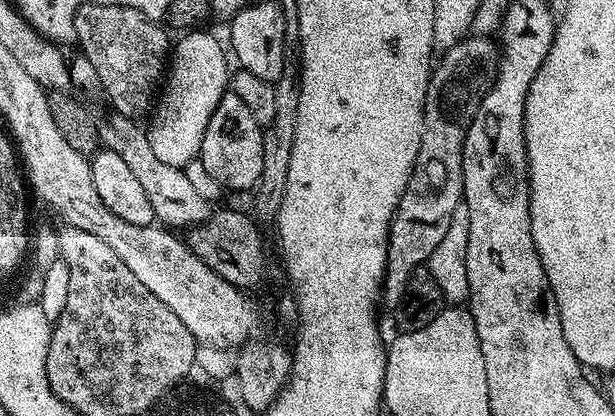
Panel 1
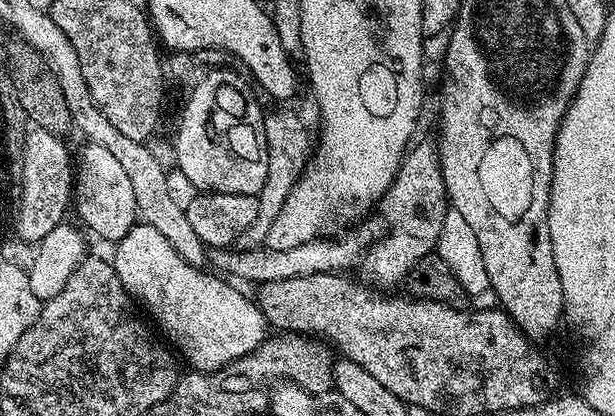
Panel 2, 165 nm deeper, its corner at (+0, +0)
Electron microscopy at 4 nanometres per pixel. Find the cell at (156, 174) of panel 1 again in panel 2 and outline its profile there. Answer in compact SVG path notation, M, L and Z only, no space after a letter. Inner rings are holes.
M344 236L341 240L332 241L332 238L321 238L311 240L302 246L294 246L288 252L276 250L272 247L261 246L259 248L249 248L243 254L244 256L235 256L228 250L216 250L211 253L210 260L221 268L221 273L229 277L240 280L256 280L257 285L275 280L285 280L286 278L302 278L315 272L334 272L343 273L344 268L355 269L362 259L362 253L365 251L366 243L360 236ZM224 271L224 272L223 272ZM232 275L232 276L231 276ZM240 279L240 280L239 280Z

